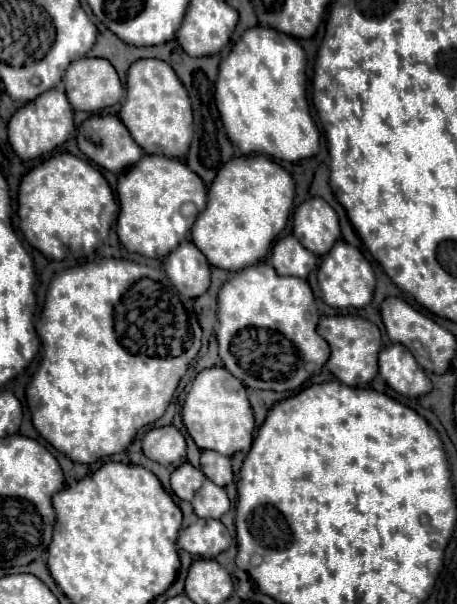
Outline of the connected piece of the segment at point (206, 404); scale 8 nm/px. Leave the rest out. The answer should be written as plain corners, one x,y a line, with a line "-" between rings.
209,367
203,369
193,385
191,391
185,397
183,405
183,423
193,441
197,443
199,449
213,449
221,455
231,457
237,451
249,451
251,441
253,441
253,409
247,399
245,385
241,379
231,375
225,367

